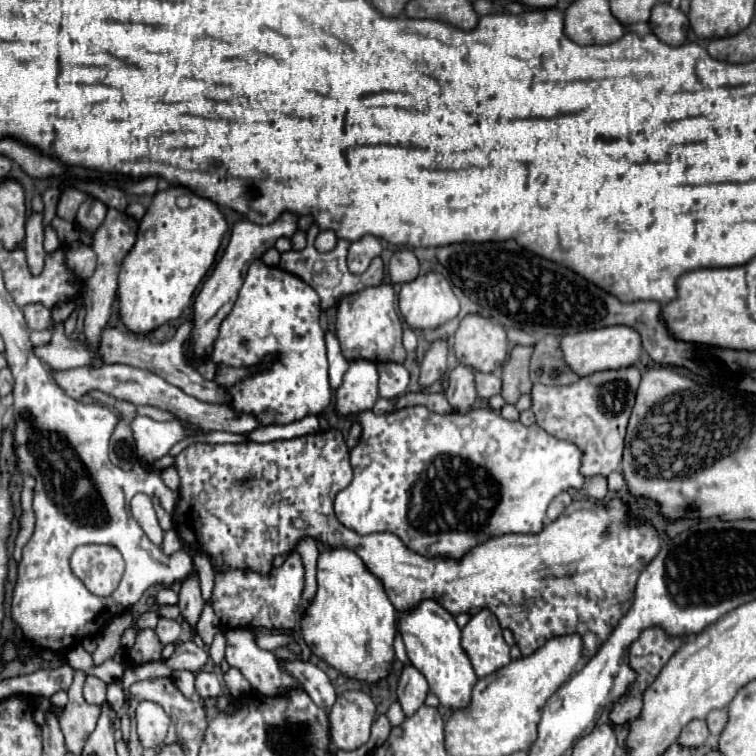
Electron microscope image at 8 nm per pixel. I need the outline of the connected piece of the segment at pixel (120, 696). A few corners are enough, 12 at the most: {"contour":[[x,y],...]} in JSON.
{"contour":[[111,683],[107,687],[107,701],[119,711],[113,701],[125,701],[121,683]]}

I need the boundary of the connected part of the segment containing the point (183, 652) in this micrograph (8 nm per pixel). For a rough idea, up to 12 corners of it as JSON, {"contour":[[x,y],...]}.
{"contour":[[185,639],[167,661],[171,669],[199,673],[207,651]]}

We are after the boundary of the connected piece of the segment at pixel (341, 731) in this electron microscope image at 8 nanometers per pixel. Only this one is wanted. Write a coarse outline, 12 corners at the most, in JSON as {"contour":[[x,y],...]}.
{"contour":[[343,691],[329,711],[331,741],[353,751],[369,741],[375,703]]}

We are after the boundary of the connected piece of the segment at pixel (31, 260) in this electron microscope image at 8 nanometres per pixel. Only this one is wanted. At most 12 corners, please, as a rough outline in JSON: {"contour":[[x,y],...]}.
{"contour":[[43,213],[25,223],[25,253],[33,275],[41,273]]}

